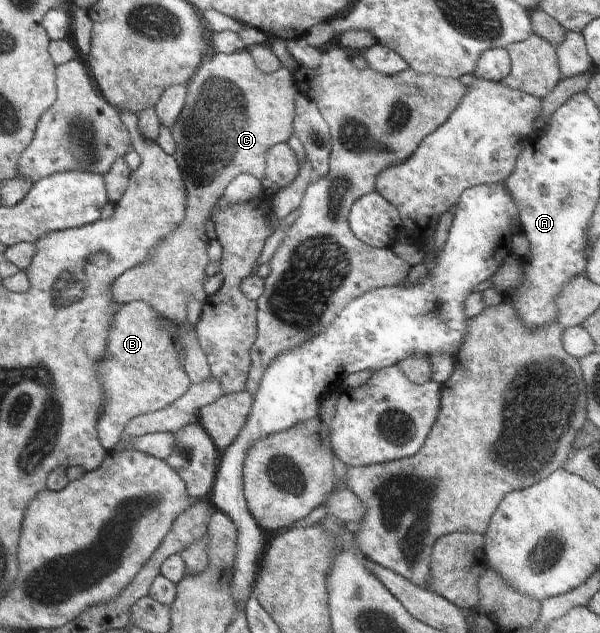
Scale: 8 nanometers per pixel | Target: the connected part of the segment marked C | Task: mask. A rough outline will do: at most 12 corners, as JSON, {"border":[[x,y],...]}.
{"border":[[212,52],[171,130],[185,218],[112,284],[177,325],[204,302],[205,221],[293,134],[293,70]]}

